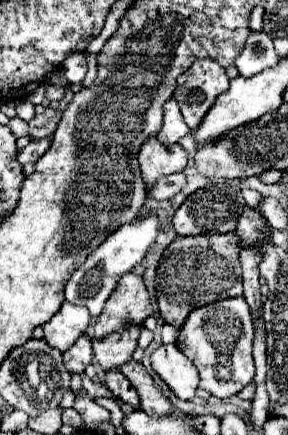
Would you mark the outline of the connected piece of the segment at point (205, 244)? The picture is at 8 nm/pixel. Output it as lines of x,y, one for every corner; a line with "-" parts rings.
236,233
176,237
162,253
156,269
156,299
162,319
174,327
182,327
192,309
226,297
240,297
242,267
238,255

